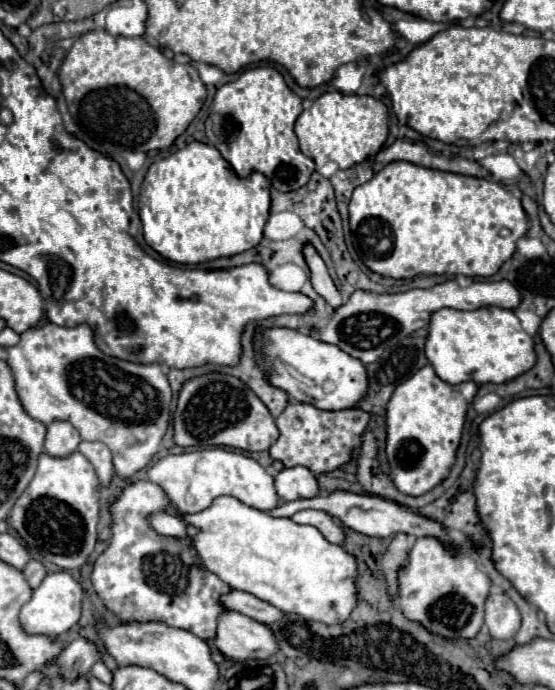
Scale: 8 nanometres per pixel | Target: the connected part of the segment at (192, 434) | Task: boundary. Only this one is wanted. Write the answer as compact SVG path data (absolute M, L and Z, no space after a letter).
M211 372L211 374L195 376L195 378L189 378L187 382L183 382L183 386L179 390L179 398L177 398L177 408L173 412L173 440L175 440L175 444L203 446L203 448L231 446L231 448L239 448L245 452L261 452L261 450L269 450L269 446L277 440L277 436L279 436L279 430L277 430L275 420L269 414L267 406L239 378Z

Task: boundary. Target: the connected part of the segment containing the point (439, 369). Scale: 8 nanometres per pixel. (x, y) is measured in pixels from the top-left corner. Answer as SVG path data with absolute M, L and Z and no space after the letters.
M487 306L477 310L441 308L429 318L429 334L425 340L425 356L437 376L449 384L473 380L477 384L503 384L535 364L533 338L521 328L513 310Z

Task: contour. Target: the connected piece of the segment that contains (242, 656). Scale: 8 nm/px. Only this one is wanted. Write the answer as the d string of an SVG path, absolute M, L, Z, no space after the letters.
M239 612L219 614L215 646L231 660L265 660L277 650L269 626Z

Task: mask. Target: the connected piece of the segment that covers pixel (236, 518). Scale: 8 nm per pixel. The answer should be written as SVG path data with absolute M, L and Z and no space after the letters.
M219 496L211 502L209 508L195 514L175 516L169 512L153 512L149 514L149 524L159 536L171 538L187 538L187 528L197 528L199 532L191 538L191 546L201 560L201 568L219 576L229 588L249 592L255 598L273 604L285 614L297 614L305 620L317 620L323 624L339 624L345 622L355 608L357 564L353 556L349 556L341 546L327 542L313 526L295 524L291 518L273 518L267 512L241 504L233 496Z

